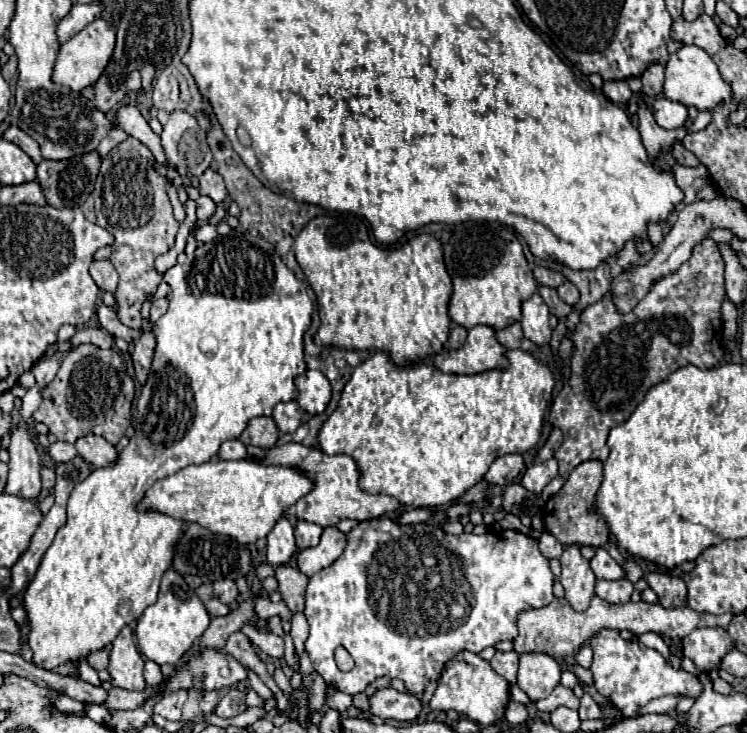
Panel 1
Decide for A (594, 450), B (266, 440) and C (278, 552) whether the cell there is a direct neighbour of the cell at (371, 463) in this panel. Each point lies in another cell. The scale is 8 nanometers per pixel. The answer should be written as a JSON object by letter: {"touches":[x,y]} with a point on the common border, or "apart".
{"A":{"touches":[549,407]},"B":"apart","C":"apart"}

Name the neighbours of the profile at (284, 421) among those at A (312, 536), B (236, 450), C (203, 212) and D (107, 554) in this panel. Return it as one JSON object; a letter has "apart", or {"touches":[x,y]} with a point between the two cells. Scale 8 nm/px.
{"A":"apart","B":"apart","C":"apart","D":{"touches":[281,402]}}

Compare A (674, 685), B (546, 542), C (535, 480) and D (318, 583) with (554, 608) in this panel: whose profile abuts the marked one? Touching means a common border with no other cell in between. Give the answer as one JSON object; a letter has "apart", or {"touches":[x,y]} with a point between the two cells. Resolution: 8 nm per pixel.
{"A":{"touches":[601,630]},"B":"apart","C":"apart","D":{"touches":[526,611]}}

